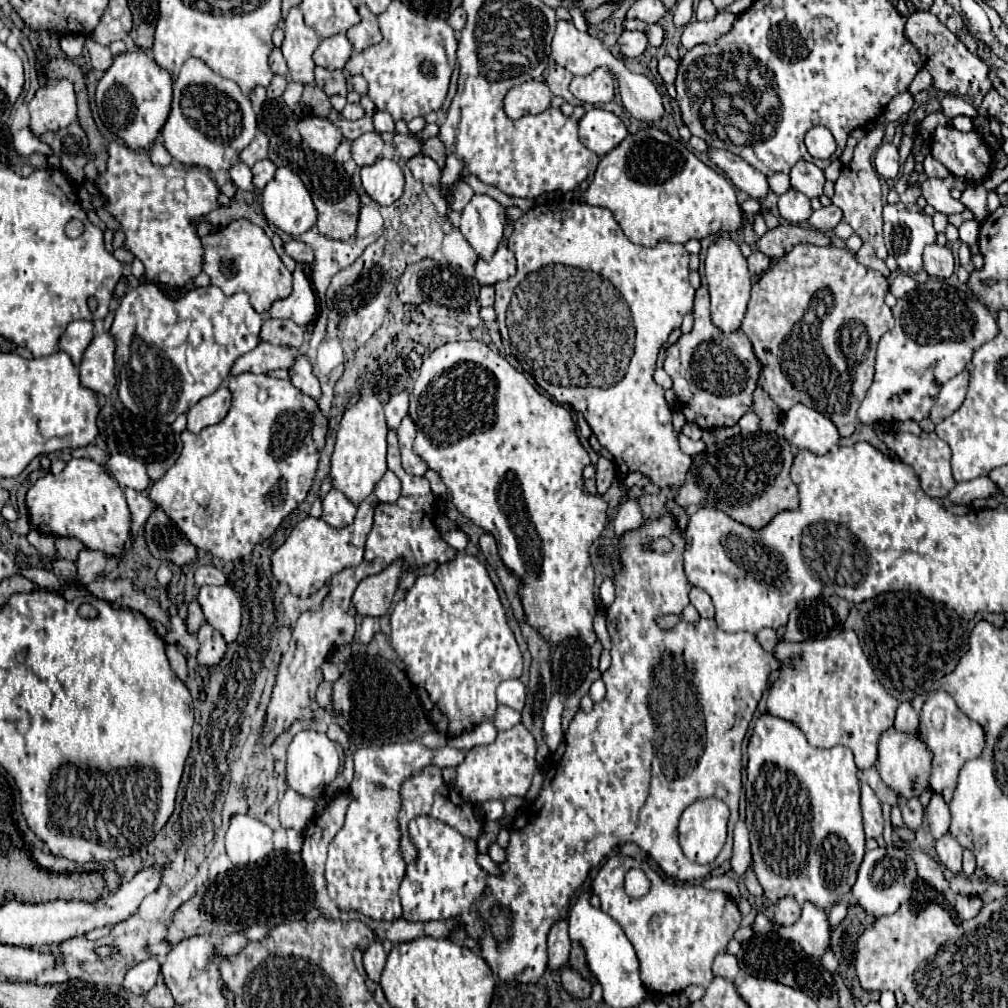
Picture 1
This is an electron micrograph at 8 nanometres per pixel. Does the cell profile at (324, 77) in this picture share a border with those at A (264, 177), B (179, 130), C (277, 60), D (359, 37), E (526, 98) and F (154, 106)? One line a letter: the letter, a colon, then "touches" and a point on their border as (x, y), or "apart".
A: apart
B: apart
C: apart
D: apart
E: apart
F: apart

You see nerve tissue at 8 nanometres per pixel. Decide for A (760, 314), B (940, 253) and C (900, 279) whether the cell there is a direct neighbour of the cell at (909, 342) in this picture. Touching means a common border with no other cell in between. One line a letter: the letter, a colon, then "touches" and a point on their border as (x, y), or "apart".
A: touches (874, 364)
B: touches (936, 277)
C: touches (908, 293)

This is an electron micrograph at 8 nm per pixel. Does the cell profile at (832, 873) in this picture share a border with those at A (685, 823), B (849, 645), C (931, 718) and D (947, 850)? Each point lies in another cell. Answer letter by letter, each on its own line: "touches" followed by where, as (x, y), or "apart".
A: apart
B: touches (811, 744)
C: apart
D: apart

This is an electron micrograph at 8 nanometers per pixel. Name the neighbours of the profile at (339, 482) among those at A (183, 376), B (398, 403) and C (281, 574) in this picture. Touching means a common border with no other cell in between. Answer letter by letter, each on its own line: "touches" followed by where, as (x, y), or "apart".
A: apart
B: touches (385, 418)
C: touches (365, 498)

